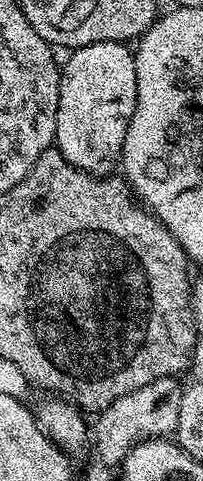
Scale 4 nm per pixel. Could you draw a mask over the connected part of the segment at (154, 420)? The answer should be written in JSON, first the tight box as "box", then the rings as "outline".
{"box":[93,376,184,465],"outline":[[[174,376],[157,378],[157,382],[149,382],[149,386],[141,386],[141,390],[133,390],[133,394],[125,394],[125,398],[117,398],[93,420],[93,444],[95,452],[103,464],[122,465],[123,459],[146,440],[167,438],[177,426],[177,414],[181,407],[181,394],[184,385]]]}

